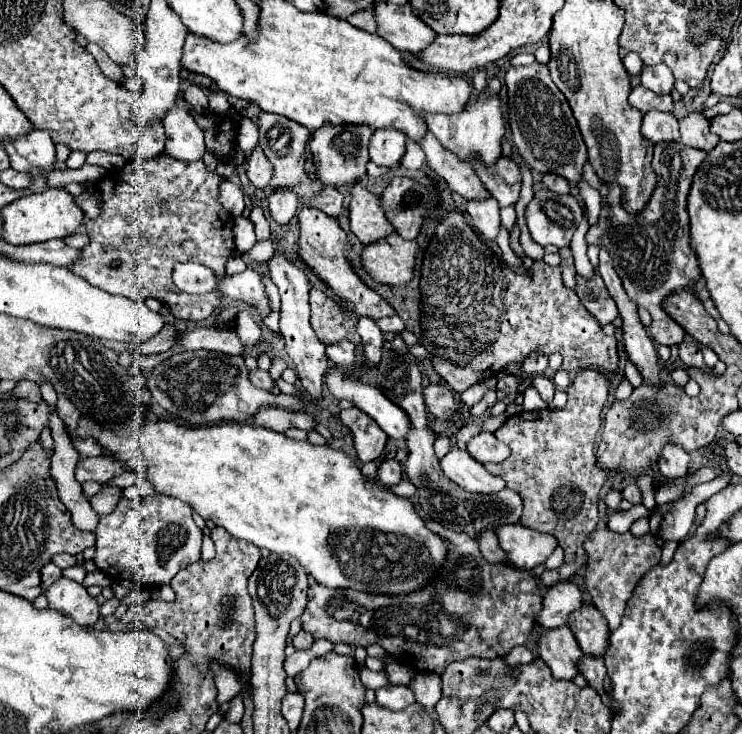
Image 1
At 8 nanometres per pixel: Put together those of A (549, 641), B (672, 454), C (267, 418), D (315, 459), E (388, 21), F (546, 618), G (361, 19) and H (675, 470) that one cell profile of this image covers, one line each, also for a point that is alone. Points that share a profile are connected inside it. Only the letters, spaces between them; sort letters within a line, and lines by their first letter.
A
B H
C
D
E
F
G

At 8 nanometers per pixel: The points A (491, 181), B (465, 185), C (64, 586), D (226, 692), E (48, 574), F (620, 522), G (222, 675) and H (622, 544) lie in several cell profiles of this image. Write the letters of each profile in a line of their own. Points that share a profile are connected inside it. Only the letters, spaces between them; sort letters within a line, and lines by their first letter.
A
B
C
D G
E
F
H

